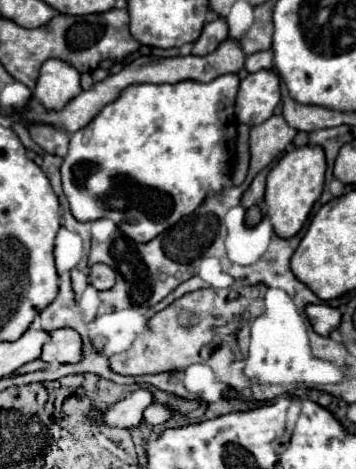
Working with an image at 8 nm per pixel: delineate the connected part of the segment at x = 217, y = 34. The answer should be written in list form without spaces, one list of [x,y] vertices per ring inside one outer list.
[[[217,17],[215,21],[211,21],[211,23],[207,23],[203,27],[203,33],[197,39],[197,45],[193,43],[193,53],[195,55],[207,55],[207,53],[215,51],[217,45],[223,39],[227,39],[227,35],[229,35],[229,27],[227,27],[225,19],[223,17]]]

